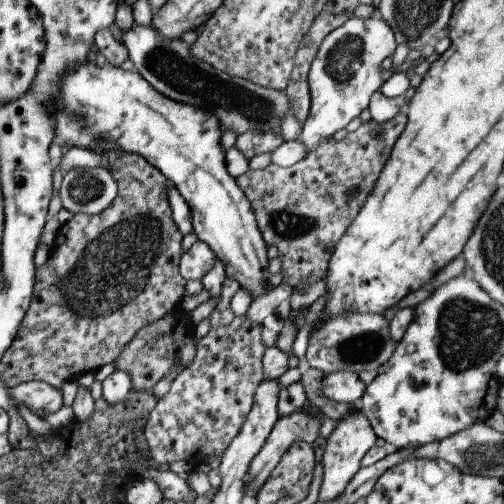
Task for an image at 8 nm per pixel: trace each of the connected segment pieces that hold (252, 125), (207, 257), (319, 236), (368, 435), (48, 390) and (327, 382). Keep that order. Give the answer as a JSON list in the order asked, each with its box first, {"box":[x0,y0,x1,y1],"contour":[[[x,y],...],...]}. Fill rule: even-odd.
[{"box":[121,23,293,136],"contour":[[[134,23],[130,30],[121,31],[122,42],[132,64],[140,76],[165,98],[209,111],[218,120],[222,134],[227,131],[238,136],[246,132],[281,134],[282,120],[293,110],[292,102],[284,91],[262,87],[247,79],[217,71],[209,63],[194,58],[188,44],[181,40],[168,40],[152,25]]]},{"box":[179,242,216,280],"contour":[[[194,242],[183,252],[179,261],[179,274],[186,280],[201,280],[214,265],[216,256],[206,242]]]},{"box":[235,112,406,312],"contour":[[[406,112],[386,123],[364,122],[340,142],[325,139],[297,164],[278,167],[270,164],[264,170],[248,170],[235,182],[244,192],[254,212],[264,243],[276,246],[282,261],[282,281],[292,289],[304,278],[310,289],[289,298],[291,312],[306,311],[318,298],[326,297],[329,261],[336,244],[364,207],[368,196],[390,159],[390,152],[406,126]]]},{"box":[318,407,378,501],"contour":[[[359,407],[352,411],[347,417],[338,421],[336,428],[327,438],[326,450],[322,466],[324,467],[324,480],[320,490],[318,501],[335,500],[349,486],[352,478],[359,472],[361,467],[361,459],[366,455],[366,452],[373,448],[378,442],[378,437],[374,433],[368,418],[360,412]]]},{"box":[10,381,64,418],"contour":[[[44,381],[18,384],[16,388],[10,389],[10,396],[16,405],[28,406],[32,410],[32,414],[40,416],[40,418],[44,414],[58,412],[64,406],[61,390]]]},{"box":[321,371,365,405],"contour":[[[335,371],[324,376],[321,392],[326,399],[348,405],[358,405],[365,388],[358,373]]]}]

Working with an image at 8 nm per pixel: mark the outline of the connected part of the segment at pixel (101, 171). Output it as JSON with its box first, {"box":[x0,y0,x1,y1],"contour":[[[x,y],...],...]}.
{"box":[59,166,118,214],"contour":[[[106,166],[72,168],[64,173],[59,190],[62,206],[72,214],[100,214],[118,194],[116,180]]]}

